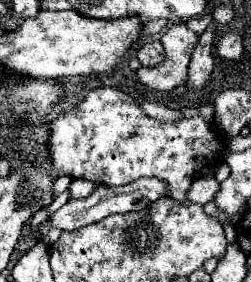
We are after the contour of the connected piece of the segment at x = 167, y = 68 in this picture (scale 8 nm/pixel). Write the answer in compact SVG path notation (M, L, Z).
M185 23L171 25L163 35L161 43L165 47L167 59L157 67L141 67L135 71L137 79L155 91L171 91L175 85L187 81L187 65L191 51L197 45L199 35L191 31Z

